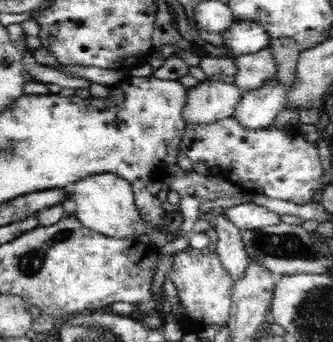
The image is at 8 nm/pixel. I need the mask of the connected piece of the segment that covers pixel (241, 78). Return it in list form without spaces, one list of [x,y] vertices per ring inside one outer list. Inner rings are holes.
[[[269,46],[251,56],[235,58],[234,83],[242,92],[261,88],[277,74],[277,65]]]

